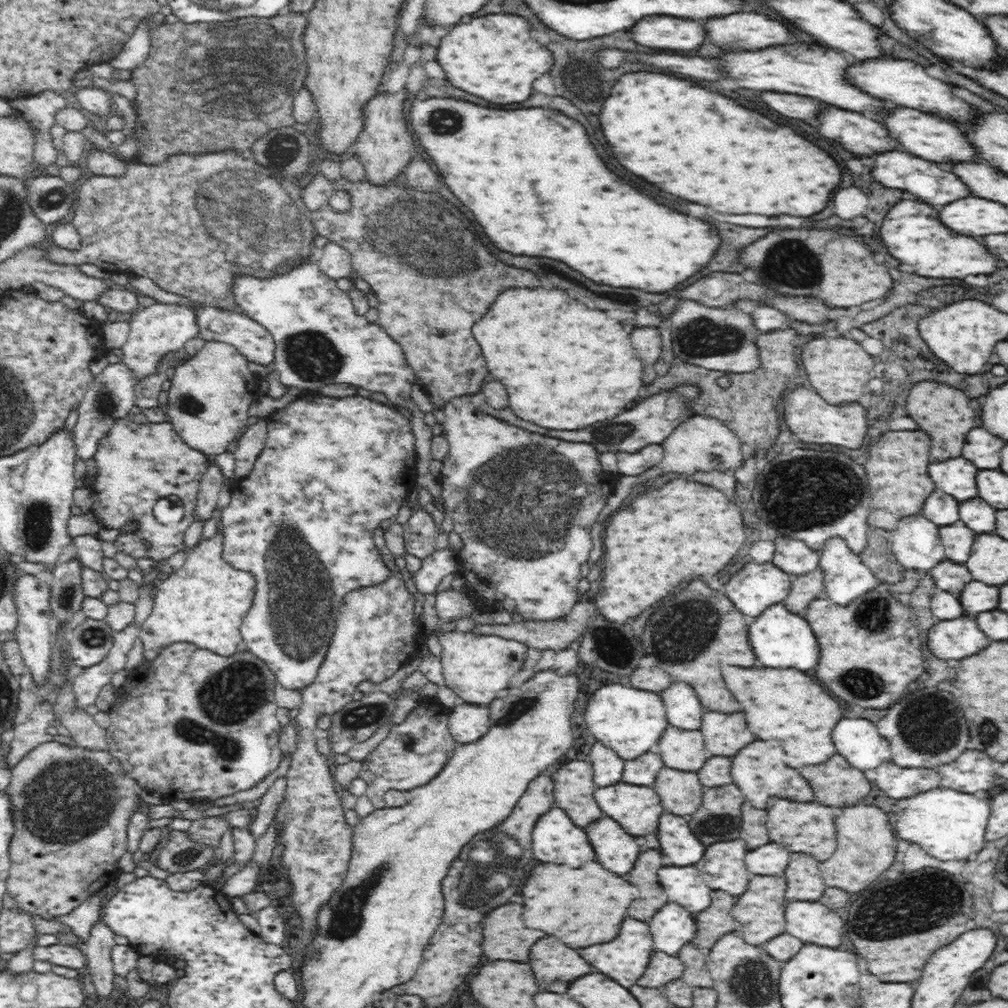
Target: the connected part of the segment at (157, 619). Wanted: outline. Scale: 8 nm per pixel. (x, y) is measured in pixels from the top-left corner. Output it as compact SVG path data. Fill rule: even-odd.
M220 534L209 540L202 538L186 554L183 566L178 571L174 570L165 580L161 580L160 585L155 588L154 608L139 628L139 639L144 645L146 660L156 658L163 648L174 643L192 642L198 648L206 648L222 656L232 656L236 652L247 650L240 636L240 624L252 606L256 580L250 572L242 572L242 569L234 568L224 561L223 557L220 558L220 548L222 548Z

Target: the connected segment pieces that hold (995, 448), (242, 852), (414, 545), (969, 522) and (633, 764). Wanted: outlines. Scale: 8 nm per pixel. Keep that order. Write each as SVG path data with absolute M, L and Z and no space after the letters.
M974 428L968 432L968 444L964 444L962 456L974 462L980 470L996 470L1000 466L1002 448L1004 440L996 440L996 436L988 434L984 428Z
M232 827L233 845L235 848L234 861L224 867L222 876L216 882L207 883L209 886L220 890L221 883L225 883L231 876L239 872L241 866L245 866L254 856L256 850L257 839L247 828Z
M413 510L404 524L405 552L420 559L430 556L436 549L437 528L430 513Z
M979 496L959 503L958 512L964 522L975 534L992 534L996 530L996 509Z
M653 749L638 759L624 762L622 781L636 786L652 787L656 774L664 767L662 757Z

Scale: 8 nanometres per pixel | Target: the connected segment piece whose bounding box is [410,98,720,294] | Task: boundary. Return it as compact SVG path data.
M416 98L410 106L410 126L446 186L474 214L488 240L514 256L560 260L596 284L638 286L660 294L702 270L720 244L714 226L666 208L620 182L596 154L584 126L566 116L544 108L494 110L454 98Z

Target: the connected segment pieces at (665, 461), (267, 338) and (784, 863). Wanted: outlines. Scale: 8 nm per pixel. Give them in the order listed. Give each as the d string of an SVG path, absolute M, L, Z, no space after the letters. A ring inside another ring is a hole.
M692 414L682 424L679 424L661 445L664 449L664 457L659 464L656 464L655 468L646 470L646 472L637 476L623 475L620 477L621 479L616 483L614 492L607 499L605 507L602 508L597 522L605 520L611 511L620 507L632 488L638 488L646 484L650 479L670 474L670 472L683 477L692 476L696 472L710 472L712 470L738 471L738 468L744 462L740 439L731 428L728 428L728 425L725 425L723 421L718 420L716 417Z
M196 308L198 313L197 325L199 326L199 336L207 342L226 343L232 345L247 362L256 362L271 367L274 361L274 352L276 351L276 343L272 333L264 328L264 325L252 320L246 314L224 308Z
M768 842L756 850L747 851L745 865L752 875L783 876L788 866L791 852L775 842Z

